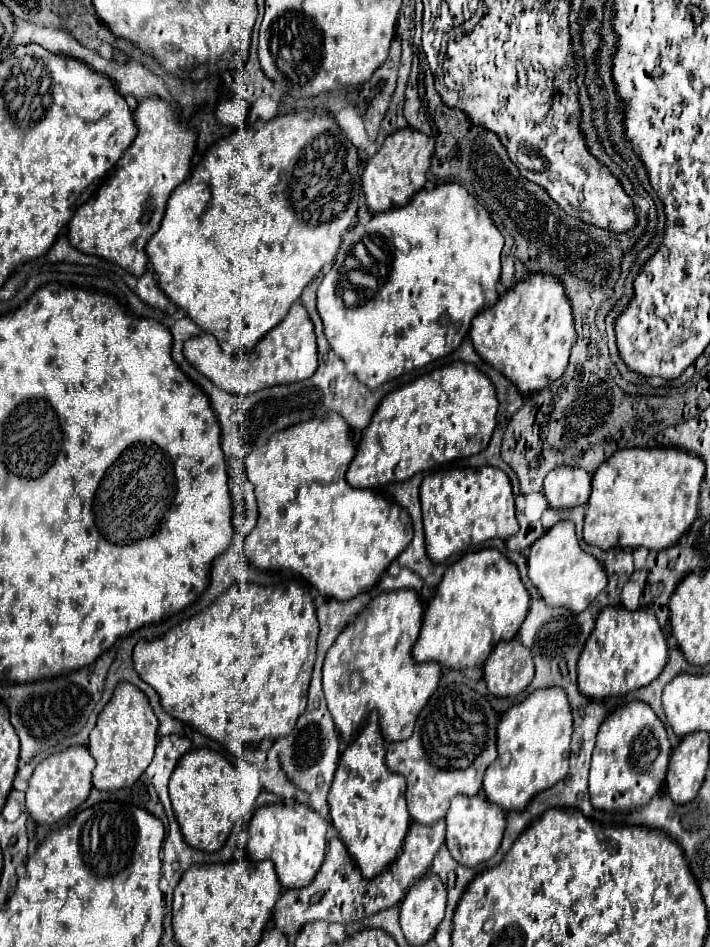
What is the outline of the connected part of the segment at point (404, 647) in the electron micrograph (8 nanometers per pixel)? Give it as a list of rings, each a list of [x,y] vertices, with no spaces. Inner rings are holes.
[[[390,590],[380,592],[366,610],[362,610],[352,624],[348,624],[334,640],[324,658],[322,686],[328,710],[334,718],[344,742],[352,742],[358,736],[366,716],[376,710],[382,736],[388,742],[408,740],[414,730],[414,722],[428,698],[436,692],[442,676],[442,668],[436,662],[416,662],[412,648],[420,636],[422,626],[422,602],[416,590]],[[354,670],[362,672],[362,686],[356,694],[348,690],[348,678]]]

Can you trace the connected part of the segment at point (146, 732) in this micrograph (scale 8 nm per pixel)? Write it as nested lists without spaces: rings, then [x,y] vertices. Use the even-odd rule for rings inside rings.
[[[120,682],[114,690],[112,700],[104,706],[94,730],[90,732],[88,750],[96,760],[96,768],[92,772],[94,788],[98,790],[130,788],[152,762],[154,746],[158,742],[156,732],[158,718],[154,716],[146,694],[130,682]]]

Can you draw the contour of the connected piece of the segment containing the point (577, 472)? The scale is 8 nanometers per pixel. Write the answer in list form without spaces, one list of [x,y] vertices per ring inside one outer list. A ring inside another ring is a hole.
[[[556,468],[544,478],[544,496],[552,508],[584,506],[590,498],[592,476],[582,468]]]

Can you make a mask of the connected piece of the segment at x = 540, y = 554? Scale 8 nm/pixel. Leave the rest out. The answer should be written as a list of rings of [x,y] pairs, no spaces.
[[[570,520],[558,522],[532,544],[528,558],[528,576],[532,584],[540,590],[546,604],[566,606],[574,612],[582,612],[608,584],[604,566],[592,554],[586,554],[580,548],[574,522]]]

